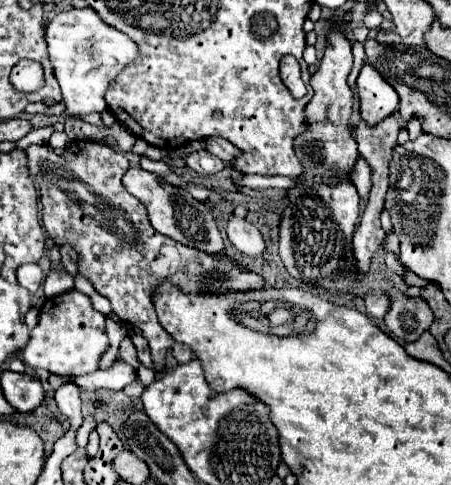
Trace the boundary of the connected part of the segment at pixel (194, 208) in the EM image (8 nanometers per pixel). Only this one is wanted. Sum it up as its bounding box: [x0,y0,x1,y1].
[123,168,225,258]

